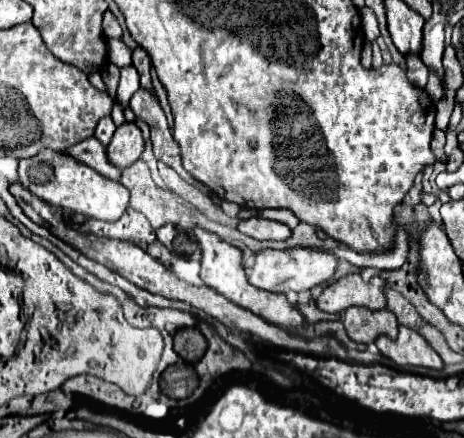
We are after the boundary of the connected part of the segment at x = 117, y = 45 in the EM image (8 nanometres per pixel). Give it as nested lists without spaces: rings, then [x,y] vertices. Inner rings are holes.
[[[108,40],[108,56],[110,56],[110,62],[118,68],[132,64],[132,52],[124,46],[122,40]]]

